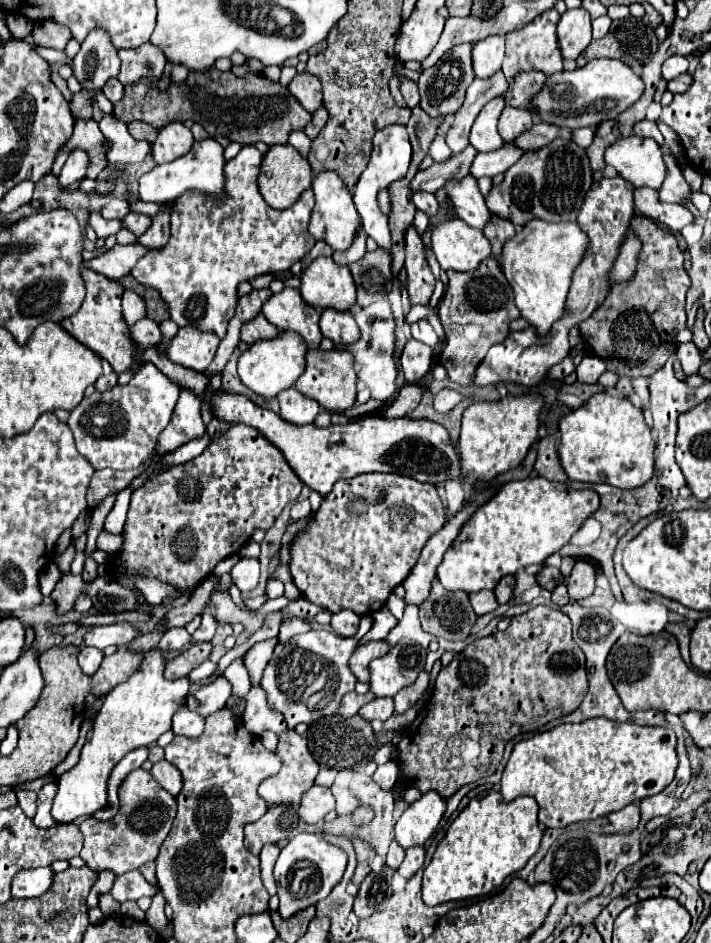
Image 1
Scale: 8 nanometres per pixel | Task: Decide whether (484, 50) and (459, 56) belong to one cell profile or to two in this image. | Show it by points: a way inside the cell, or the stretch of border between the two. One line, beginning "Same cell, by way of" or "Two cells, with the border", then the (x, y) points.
Two cells, with the border (475, 43), (475, 47), (472, 51), (472, 65), (476, 77)

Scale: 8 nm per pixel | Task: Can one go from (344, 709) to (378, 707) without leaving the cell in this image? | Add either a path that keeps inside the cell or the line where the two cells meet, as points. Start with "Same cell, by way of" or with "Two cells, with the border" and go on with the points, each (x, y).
Two cells, with the border (359, 713), (359, 710), (365, 704), (368, 704), (369, 702), (371, 702), (371, 700), (373, 700), (373, 698), (376, 697)

